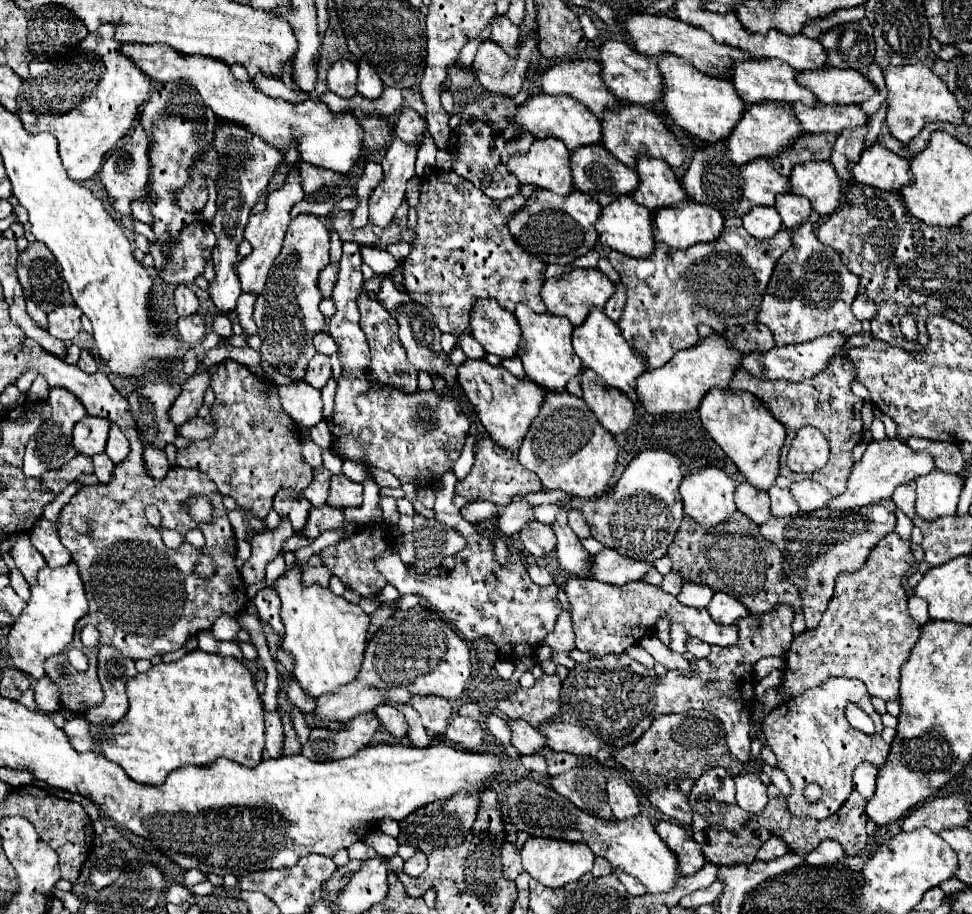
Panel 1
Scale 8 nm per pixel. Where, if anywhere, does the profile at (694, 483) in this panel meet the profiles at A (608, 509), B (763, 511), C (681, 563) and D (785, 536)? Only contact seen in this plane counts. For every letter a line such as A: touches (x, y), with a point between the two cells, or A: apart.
A: touches (680, 494)
B: touches (733, 498)
C: touches (703, 525)
D: apart

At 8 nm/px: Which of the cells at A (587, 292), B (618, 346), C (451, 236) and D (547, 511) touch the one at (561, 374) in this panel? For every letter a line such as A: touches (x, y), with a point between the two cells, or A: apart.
A: touches (563, 316)
B: touches (573, 348)
C: touches (529, 308)
D: apart

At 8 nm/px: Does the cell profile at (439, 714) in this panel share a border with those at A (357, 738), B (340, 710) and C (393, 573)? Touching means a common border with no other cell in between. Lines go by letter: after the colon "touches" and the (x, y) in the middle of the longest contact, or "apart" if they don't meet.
A: apart
B: touches (429, 695)
C: apart

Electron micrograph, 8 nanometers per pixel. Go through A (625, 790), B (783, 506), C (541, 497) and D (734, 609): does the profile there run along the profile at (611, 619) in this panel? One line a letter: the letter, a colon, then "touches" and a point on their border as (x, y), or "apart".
A: apart
B: apart
C: apart
D: touches (716, 621)

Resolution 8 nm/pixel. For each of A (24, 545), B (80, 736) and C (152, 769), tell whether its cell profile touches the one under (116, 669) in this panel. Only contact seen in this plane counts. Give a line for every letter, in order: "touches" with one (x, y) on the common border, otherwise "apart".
A: apart
B: touches (89, 722)
C: touches (128, 705)

